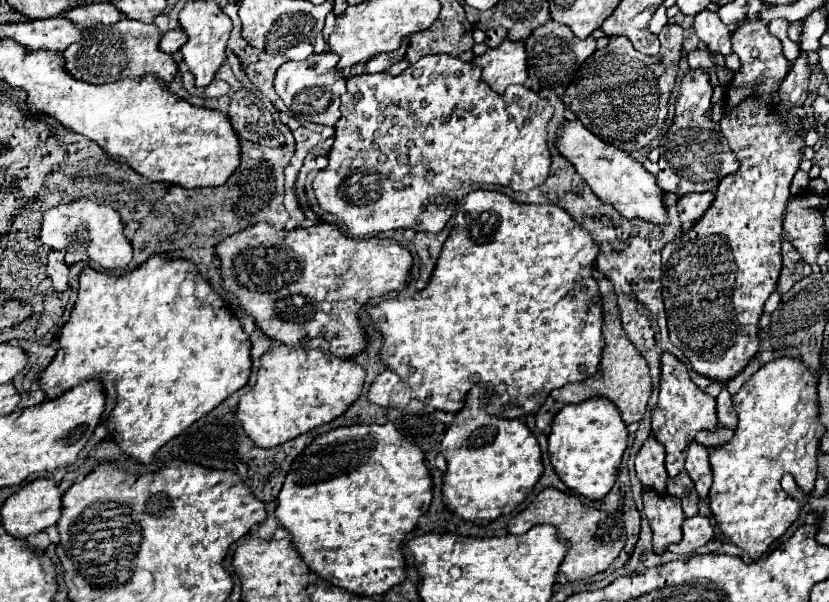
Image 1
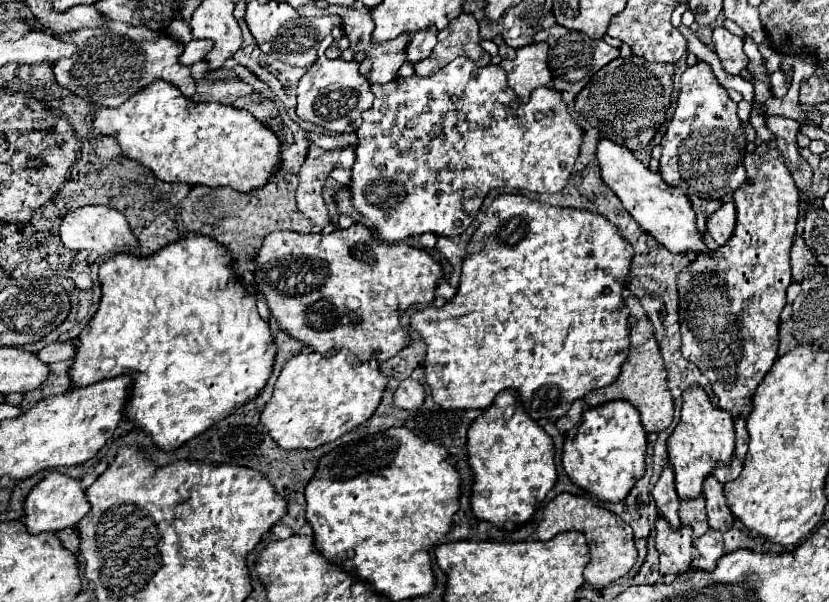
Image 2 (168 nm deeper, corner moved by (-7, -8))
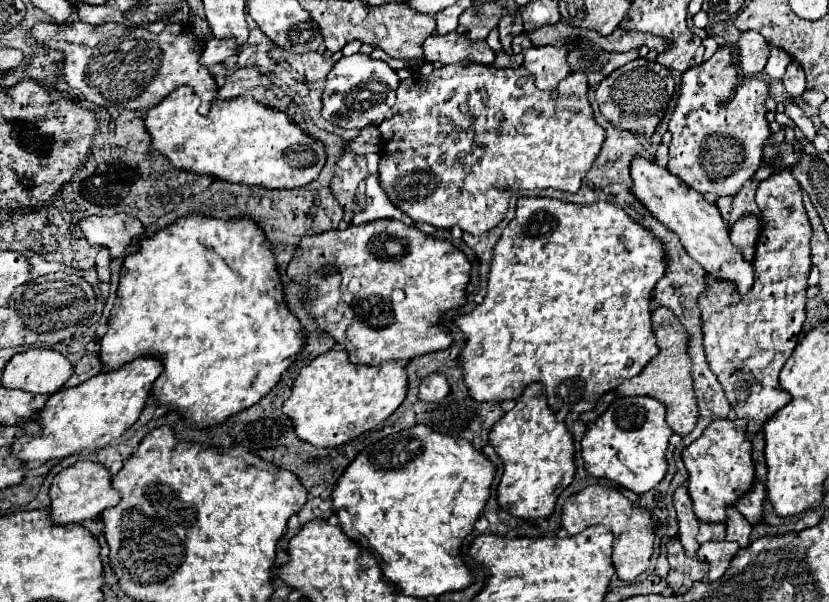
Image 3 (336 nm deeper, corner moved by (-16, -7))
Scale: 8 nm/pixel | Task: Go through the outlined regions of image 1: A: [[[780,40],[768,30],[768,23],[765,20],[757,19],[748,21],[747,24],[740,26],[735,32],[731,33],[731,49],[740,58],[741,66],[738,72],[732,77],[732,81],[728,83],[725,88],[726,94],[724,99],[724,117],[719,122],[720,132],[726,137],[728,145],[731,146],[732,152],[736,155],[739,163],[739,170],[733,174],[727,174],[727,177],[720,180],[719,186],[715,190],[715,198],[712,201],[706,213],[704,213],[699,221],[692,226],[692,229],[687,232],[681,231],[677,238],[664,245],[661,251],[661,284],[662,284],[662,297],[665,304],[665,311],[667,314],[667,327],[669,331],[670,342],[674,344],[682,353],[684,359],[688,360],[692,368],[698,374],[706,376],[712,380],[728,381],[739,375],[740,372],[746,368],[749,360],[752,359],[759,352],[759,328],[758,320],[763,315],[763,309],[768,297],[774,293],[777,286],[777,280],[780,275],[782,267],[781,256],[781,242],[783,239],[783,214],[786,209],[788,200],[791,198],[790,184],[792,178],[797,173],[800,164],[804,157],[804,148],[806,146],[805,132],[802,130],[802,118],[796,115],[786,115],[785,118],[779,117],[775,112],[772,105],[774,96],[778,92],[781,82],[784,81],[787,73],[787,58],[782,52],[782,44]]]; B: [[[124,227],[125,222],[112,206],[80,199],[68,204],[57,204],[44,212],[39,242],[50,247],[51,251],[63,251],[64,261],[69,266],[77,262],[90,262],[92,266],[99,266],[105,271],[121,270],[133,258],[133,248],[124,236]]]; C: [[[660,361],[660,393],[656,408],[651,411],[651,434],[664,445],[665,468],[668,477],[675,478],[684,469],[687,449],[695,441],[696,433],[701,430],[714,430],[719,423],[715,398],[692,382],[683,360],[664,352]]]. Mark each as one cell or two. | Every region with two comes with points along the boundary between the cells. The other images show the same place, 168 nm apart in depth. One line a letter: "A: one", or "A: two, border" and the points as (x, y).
A: one
B: one
C: one

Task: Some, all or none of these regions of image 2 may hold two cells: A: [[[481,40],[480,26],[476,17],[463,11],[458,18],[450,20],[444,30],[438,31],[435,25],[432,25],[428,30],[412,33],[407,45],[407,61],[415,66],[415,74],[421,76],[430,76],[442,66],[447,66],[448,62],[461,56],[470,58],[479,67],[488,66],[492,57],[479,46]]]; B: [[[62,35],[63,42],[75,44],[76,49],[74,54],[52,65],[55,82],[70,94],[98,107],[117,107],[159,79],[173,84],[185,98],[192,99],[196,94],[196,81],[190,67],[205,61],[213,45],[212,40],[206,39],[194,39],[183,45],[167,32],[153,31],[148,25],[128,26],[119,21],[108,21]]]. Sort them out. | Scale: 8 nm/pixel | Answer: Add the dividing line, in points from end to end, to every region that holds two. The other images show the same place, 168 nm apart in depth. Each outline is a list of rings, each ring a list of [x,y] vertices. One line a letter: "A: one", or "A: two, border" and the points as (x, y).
A: two, border (438, 31), (436, 33), (436, 43), (430, 54), (413, 64)
B: two, border (184, 45), (178, 55), (178, 60), (190, 66)

